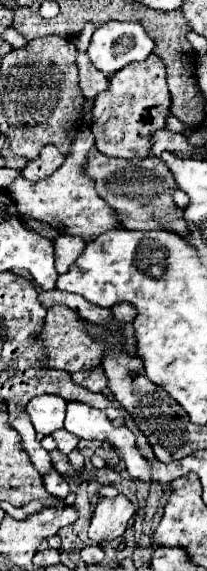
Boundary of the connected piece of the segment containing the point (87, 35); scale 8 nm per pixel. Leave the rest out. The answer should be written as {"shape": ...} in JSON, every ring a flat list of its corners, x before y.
{"shape":[[88,22,84,28,82,28,82,32,74,38,74,44,76,44,76,48,78,50,86,50,88,48,88,44,90,44,90,38,92,38,92,32,96,30,96,26,92,24,92,22]]}

